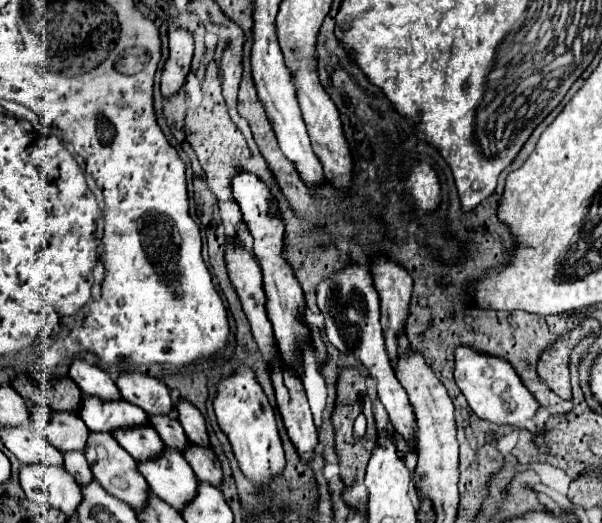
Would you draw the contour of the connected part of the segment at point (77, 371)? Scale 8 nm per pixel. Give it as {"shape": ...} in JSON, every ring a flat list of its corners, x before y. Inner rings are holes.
{"shape":[[74,360,70,366,70,378,80,386,86,396,94,396,100,400,120,400,120,392,114,380,98,366,92,366,84,360]]}

